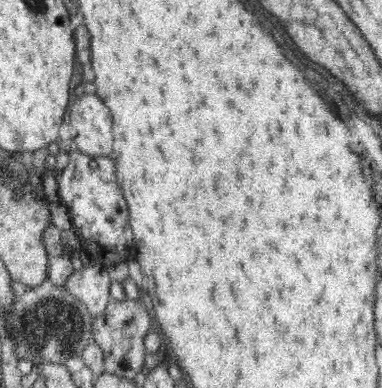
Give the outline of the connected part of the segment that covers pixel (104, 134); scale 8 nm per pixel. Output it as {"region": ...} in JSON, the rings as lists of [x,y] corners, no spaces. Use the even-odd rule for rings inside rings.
{"region":[[[80,92],[79,98],[70,105],[69,129],[74,149],[90,156],[111,156],[112,117],[100,97]]]}

